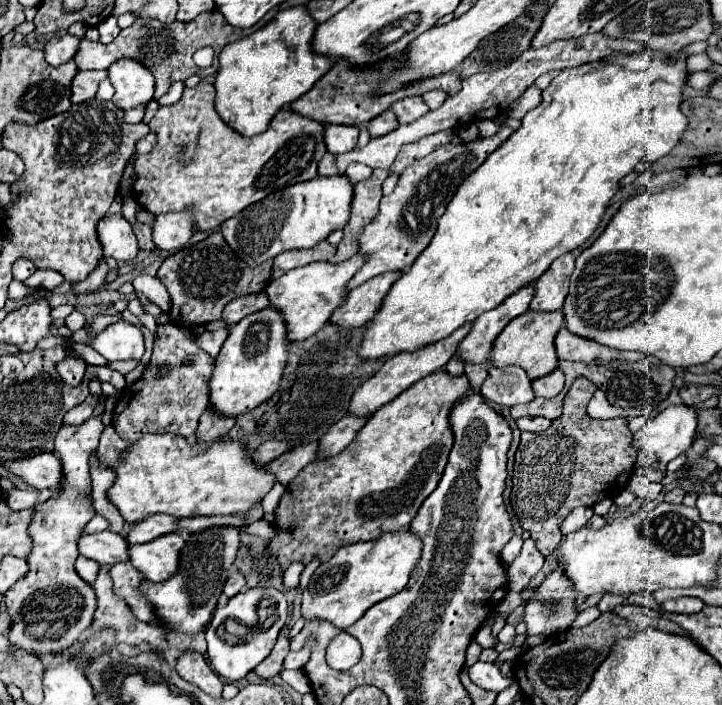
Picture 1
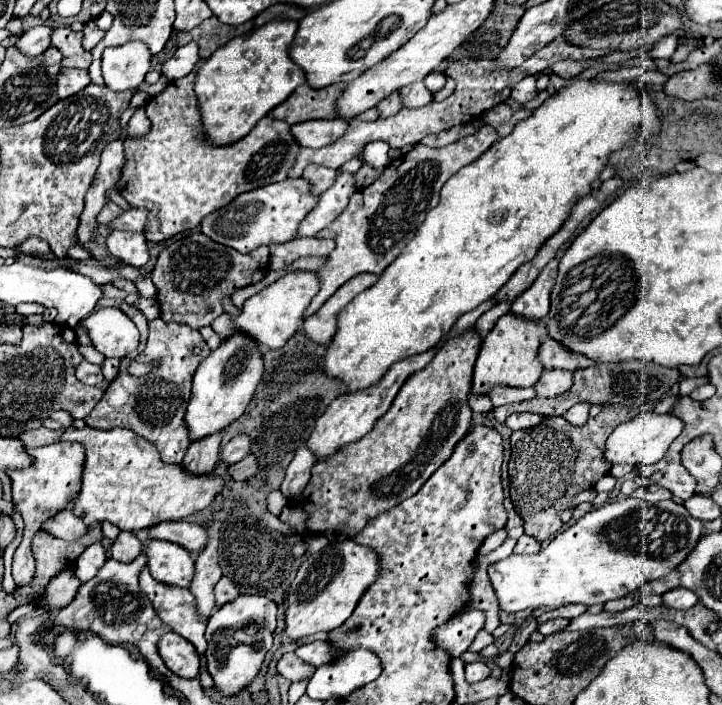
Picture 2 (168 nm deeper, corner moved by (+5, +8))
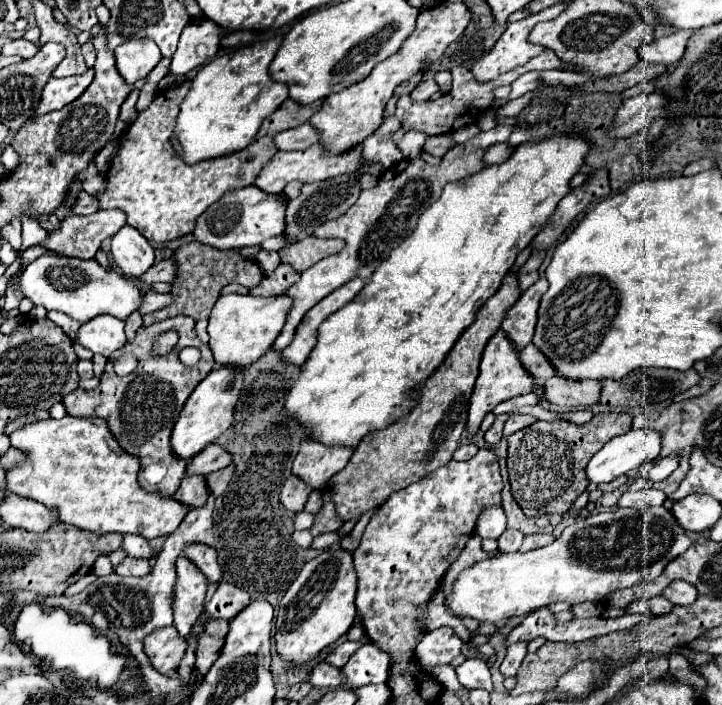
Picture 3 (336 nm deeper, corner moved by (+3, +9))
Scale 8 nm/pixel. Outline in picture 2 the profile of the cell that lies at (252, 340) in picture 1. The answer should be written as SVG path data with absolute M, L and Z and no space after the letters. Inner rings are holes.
M236 331L236 335L232 335L230 339L224 339L220 347L214 349L194 373L192 397L186 409L186 425L190 429L190 439L196 441L216 431L222 431L234 419L238 419L246 411L258 383L262 381L262 375L264 375L262 351L250 339L250 335Z

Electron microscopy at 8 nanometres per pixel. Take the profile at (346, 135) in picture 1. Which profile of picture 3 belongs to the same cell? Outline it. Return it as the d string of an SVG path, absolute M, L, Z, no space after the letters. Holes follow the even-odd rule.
M308 122L304 126L296 126L292 130L284 130L274 136L274 146L280 152L304 150L316 142L318 142L318 132L312 126L308 126Z

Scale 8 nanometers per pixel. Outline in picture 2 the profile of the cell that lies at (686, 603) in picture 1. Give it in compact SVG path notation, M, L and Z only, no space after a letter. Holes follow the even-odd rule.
M678 587L678 589L664 593L662 601L666 607L672 607L672 609L690 609L698 603L698 595L694 595L694 591L690 591L690 589Z

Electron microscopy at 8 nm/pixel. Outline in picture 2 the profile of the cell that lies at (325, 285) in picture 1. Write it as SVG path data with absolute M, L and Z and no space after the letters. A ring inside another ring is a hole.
M290 271L282 279L274 281L272 285L264 287L260 293L250 297L234 321L230 321L230 317L226 313L220 315L218 319L214 319L212 329L222 339L232 335L234 331L246 331L264 349L278 349L292 335L296 335L300 331L300 327L304 323L304 311L316 293L318 293L318 273L316 271Z

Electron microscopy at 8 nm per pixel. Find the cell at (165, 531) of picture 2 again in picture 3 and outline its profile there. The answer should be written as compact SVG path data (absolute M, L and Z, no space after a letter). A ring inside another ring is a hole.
M190 544L190 546L186 546L184 556L188 560L192 560L202 570L202 574L208 578L208 582L218 584L222 580L222 570L216 562L216 550L214 548L208 548L204 544Z

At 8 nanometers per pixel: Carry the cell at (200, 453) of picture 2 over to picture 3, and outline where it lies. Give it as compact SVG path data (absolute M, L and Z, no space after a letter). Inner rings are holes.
M184 476L174 498L186 504L190 510L204 506L204 502L208 500L208 486L204 482L204 476Z

